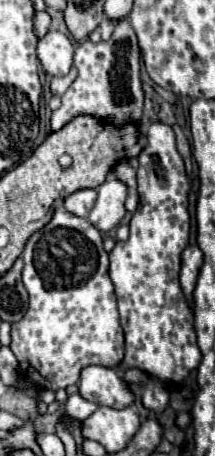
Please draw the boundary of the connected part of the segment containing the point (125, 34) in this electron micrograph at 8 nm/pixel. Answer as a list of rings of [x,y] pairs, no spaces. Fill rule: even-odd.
[[[127,19],[119,21],[109,41],[91,43],[83,41],[75,49],[73,65],[77,67],[79,75],[67,93],[61,97],[61,107],[51,115],[51,129],[57,131],[73,117],[89,113],[109,119],[109,123],[121,125],[123,121],[139,121],[143,113],[143,89],[139,79],[141,67],[141,53],[137,45],[135,31]]]

